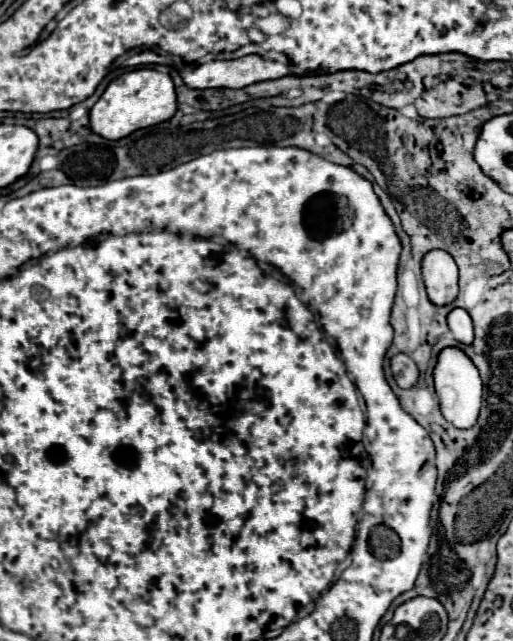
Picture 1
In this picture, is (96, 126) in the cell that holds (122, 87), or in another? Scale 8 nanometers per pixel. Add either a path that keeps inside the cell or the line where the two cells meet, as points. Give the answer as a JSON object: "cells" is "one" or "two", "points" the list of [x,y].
{"cells":"one","points":[[99,125]]}

